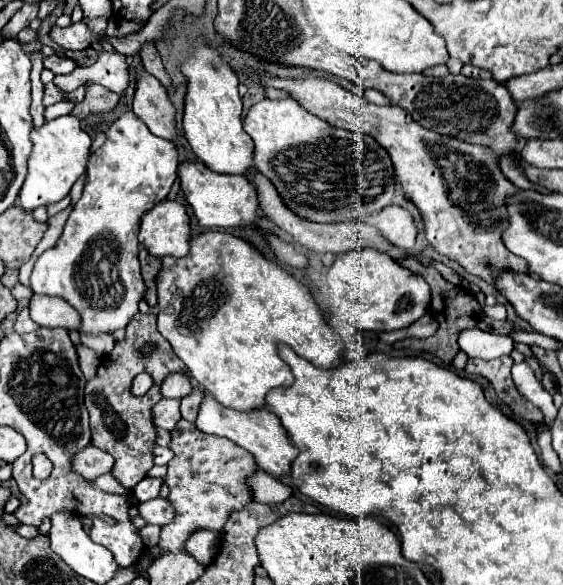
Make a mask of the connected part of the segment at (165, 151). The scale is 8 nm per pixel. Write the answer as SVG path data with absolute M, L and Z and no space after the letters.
M133 112L123 114L107 128L107 142L89 156L87 182L81 200L73 206L63 234L57 244L45 250L33 268L31 288L35 294L51 294L67 300L81 316L81 334L115 332L125 328L137 314L137 304L145 296L145 284L139 270L139 220L147 210L167 198L177 178L177 148L169 140L163 140L147 130L143 120Z

